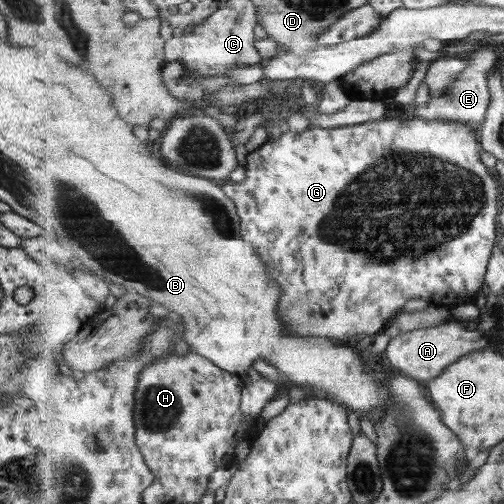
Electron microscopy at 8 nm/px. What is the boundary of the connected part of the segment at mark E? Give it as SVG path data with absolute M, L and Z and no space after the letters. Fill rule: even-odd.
M477 47L474 52L466 55L466 58L469 60L468 67L455 76L455 79L452 81L452 85L448 88L446 94L439 98L432 99L425 108L415 105L412 108L414 118L437 120L438 117L441 117L447 118L451 122L462 122L467 126L476 128L476 130L479 131L480 136L480 131L483 128L484 120L486 119L487 111L491 104L491 91L490 86L488 85L488 77L490 74L489 70L493 70L493 68L495 68L495 64L497 64L497 54L495 54L495 52L491 52L491 50L485 50L485 48L480 49Z

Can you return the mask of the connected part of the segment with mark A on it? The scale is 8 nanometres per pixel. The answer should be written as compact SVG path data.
M461 319L449 320L435 328L417 329L391 338L382 355L400 372L426 383L441 376L448 366L466 354L486 348L487 344L487 336L474 330L472 325L467 326Z

